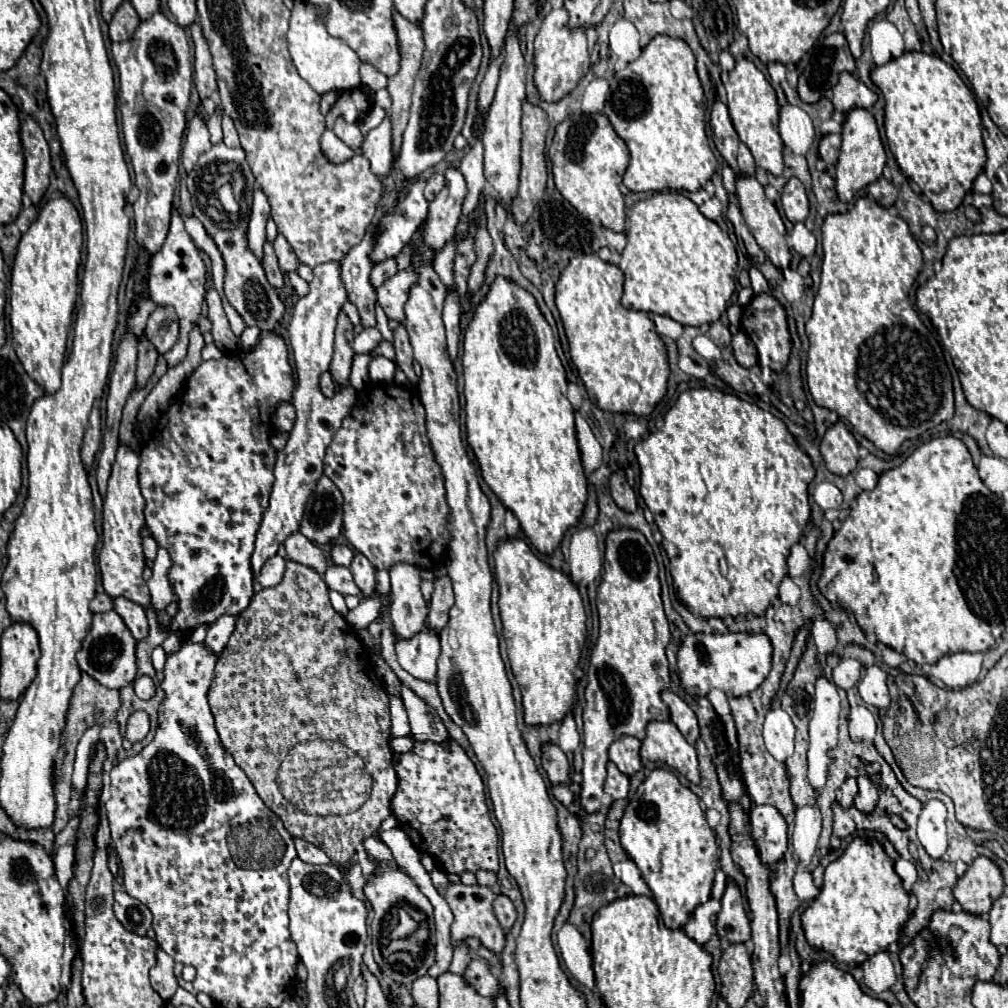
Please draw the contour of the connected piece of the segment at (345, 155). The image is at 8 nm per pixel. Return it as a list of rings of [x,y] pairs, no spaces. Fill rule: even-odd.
[[[333,130],[323,132],[323,152],[331,162],[345,162],[353,156],[353,150],[341,142]]]

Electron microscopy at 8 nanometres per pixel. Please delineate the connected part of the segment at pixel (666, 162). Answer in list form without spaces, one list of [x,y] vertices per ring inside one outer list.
[[[655,36],[635,62],[613,76],[605,114],[631,152],[629,168],[623,174],[623,184],[631,192],[697,192],[707,184],[717,168],[717,158],[705,134],[703,98],[691,48],[669,36]]]

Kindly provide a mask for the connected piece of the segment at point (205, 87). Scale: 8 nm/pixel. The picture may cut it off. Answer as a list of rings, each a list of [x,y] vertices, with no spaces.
[[[195,22],[191,26],[191,36],[195,42],[195,86],[197,86],[201,98],[211,96],[217,90],[217,80],[215,80],[211,52],[209,52],[207,40],[203,36],[203,30],[199,28],[199,22]]]

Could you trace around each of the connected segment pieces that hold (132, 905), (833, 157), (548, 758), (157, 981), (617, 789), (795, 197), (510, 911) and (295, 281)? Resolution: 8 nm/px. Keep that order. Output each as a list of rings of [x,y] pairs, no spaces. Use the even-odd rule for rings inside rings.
[[[123,888],[115,890],[115,916],[127,930],[135,934],[145,936],[151,928],[151,910],[143,902],[131,898]]]
[[[825,134],[825,136],[819,140],[819,156],[821,156],[827,164],[835,164],[835,162],[837,162],[839,148],[841,148],[841,134]]]
[[[553,742],[543,744],[541,762],[543,762],[543,768],[553,786],[559,782],[569,784],[569,762],[567,762],[565,752],[557,744],[553,744]]]
[[[157,950],[157,964],[151,968],[151,986],[155,988],[155,992],[159,992],[159,996],[167,1002],[169,998],[173,998],[173,994],[177,992],[179,984],[177,978],[173,974],[173,960],[169,954],[165,954],[163,950]]]
[[[613,762],[607,764],[607,780],[605,780],[605,792],[613,798],[613,800],[619,800],[619,798],[627,798],[627,792],[629,792],[629,778],[623,776],[619,772],[619,768],[615,768]]]
[[[789,178],[789,182],[785,184],[785,188],[781,192],[781,202],[783,202],[785,216],[791,222],[803,222],[807,218],[809,202],[807,202],[805,186],[799,178]]]
[[[499,894],[497,900],[495,900],[495,916],[497,916],[497,920],[499,920],[499,924],[501,924],[501,928],[505,932],[509,932],[513,928],[517,912],[515,912],[511,900],[507,896],[503,896],[503,894]]]
[[[291,272],[291,274],[289,274],[289,280],[291,280],[291,286],[295,288],[295,292],[297,292],[299,298],[307,296],[307,292],[309,292],[309,284],[307,284],[297,272]]]

